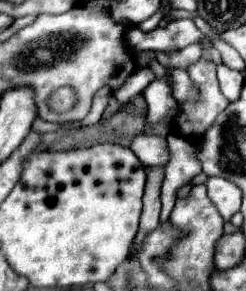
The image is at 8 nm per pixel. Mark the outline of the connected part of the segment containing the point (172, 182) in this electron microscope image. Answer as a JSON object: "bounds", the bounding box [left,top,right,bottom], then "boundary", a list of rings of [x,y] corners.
{"bounds":[160,134,200,220],"boundary":[[[170,134],[168,136],[168,150],[170,150],[170,160],[166,164],[166,176],[162,182],[162,214],[160,220],[168,220],[174,200],[176,200],[176,190],[184,186],[192,176],[200,174],[200,160],[196,158],[198,150],[184,138]]]}

